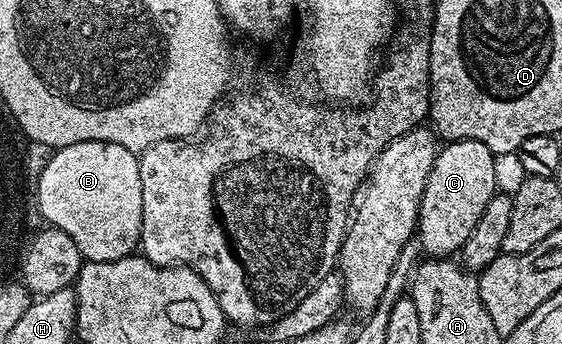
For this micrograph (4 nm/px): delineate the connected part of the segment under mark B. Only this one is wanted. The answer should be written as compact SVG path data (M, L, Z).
M76 142L57 149L38 178L39 214L76 242L83 261L112 262L131 255L142 238L138 156L112 142Z

